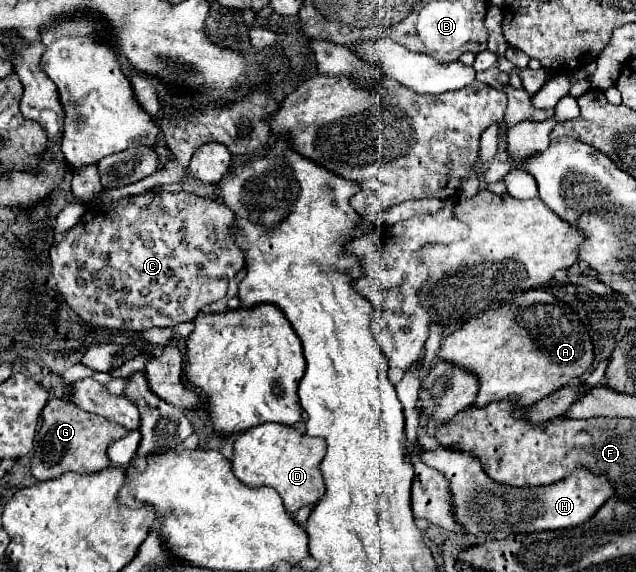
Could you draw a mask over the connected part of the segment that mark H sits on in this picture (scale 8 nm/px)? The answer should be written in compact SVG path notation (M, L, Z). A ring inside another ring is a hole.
M439 447L437 451L423 451L421 459L439 471L449 475L453 483L453 503L457 503L457 517L465 523L467 533L475 535L479 541L485 539L505 539L511 533L533 533L533 531L555 531L571 529L587 523L613 495L609 479L589 475L589 471L573 471L569 479L555 483L553 487L535 489L515 489L495 483L483 473L477 457L461 453L455 449Z

